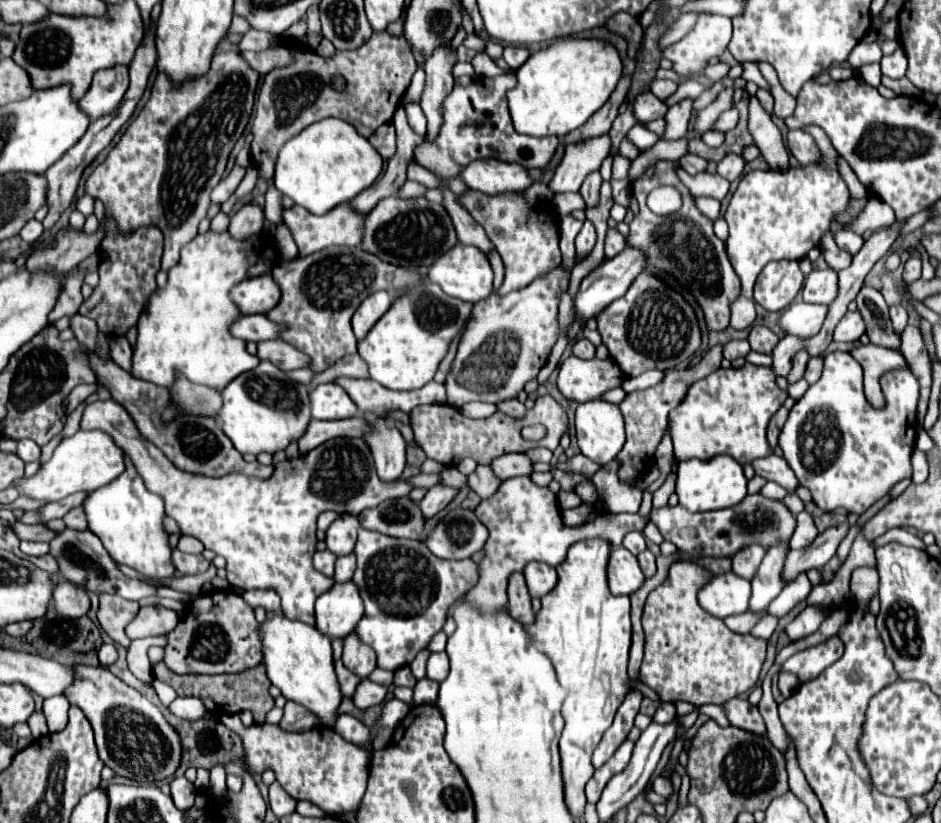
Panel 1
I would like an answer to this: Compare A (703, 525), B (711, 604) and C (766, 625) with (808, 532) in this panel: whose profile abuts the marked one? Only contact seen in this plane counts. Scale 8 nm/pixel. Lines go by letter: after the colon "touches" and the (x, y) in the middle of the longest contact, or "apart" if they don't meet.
A: touches (794, 529)
B: apart
C: apart

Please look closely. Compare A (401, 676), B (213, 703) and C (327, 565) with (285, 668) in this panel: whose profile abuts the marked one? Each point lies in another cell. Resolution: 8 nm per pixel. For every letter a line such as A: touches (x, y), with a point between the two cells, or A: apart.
A: apart
B: touches (266, 674)
C: apart

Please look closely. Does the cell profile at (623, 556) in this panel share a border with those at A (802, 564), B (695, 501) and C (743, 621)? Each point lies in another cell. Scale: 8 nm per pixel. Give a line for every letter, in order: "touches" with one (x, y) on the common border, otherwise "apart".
A: apart
B: apart
C: apart

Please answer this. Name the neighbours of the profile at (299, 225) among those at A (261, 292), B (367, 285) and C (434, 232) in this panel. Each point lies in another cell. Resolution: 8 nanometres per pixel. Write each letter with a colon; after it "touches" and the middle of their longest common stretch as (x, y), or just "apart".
A: apart
B: touches (329, 247)
C: touches (362, 231)

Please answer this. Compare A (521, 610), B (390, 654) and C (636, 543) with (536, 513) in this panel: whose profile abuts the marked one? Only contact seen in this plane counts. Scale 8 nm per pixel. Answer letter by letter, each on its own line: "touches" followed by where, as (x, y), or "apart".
A: touches (507, 585)
B: touches (476, 582)
C: touches (629, 531)

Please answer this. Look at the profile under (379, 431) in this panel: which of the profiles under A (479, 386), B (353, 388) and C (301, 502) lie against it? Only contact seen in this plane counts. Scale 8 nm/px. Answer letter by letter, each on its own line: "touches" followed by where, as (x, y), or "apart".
A: apart
B: touches (380, 415)
C: touches (374, 464)

